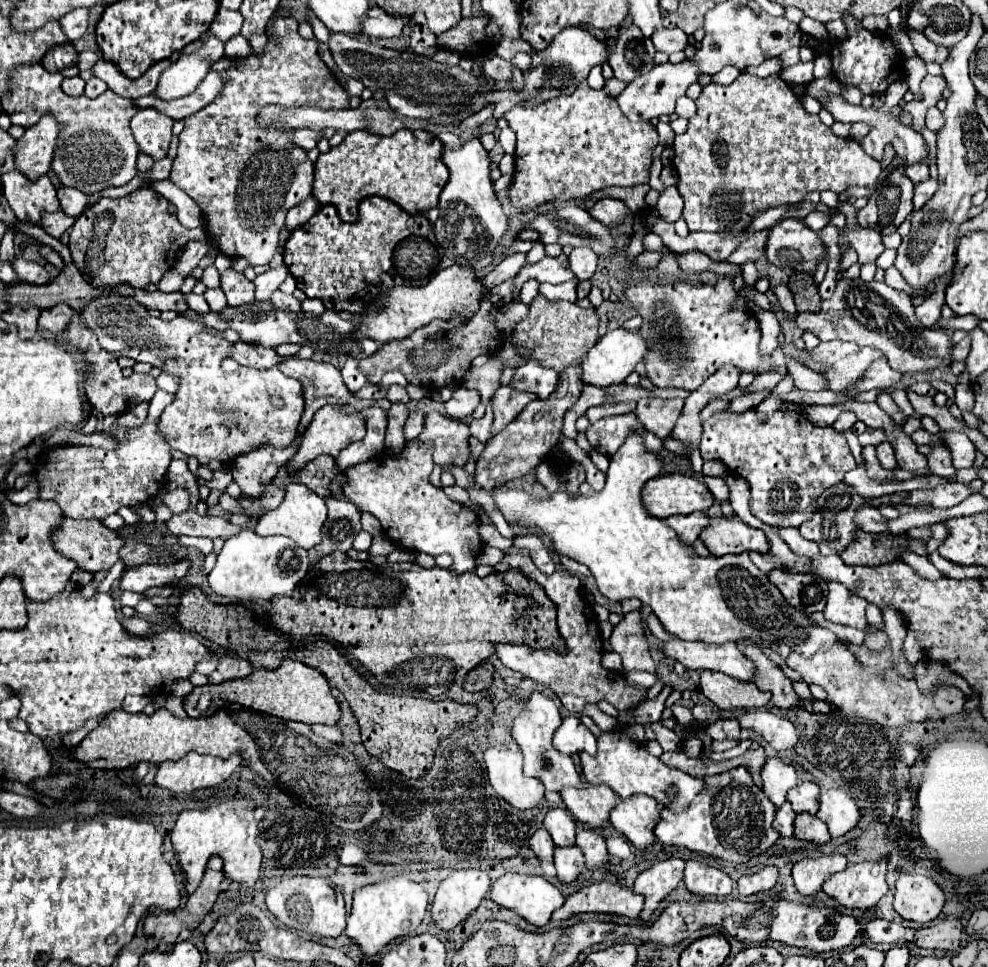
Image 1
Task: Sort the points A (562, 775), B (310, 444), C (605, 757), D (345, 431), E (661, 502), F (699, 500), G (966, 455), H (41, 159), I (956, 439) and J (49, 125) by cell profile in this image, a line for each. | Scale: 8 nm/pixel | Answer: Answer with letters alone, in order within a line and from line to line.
A
B D
C
E F
G I
H J

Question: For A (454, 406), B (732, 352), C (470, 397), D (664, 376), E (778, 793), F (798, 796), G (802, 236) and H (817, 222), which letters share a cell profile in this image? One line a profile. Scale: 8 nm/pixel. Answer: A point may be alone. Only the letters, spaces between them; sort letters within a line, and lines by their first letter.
A C
B D
E
F
G
H

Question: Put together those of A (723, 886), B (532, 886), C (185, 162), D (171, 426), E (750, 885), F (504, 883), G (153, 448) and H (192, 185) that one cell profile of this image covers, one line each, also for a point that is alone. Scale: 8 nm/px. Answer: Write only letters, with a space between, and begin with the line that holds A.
A
B F
C H
D
E
G

